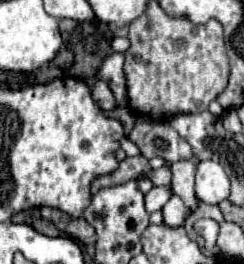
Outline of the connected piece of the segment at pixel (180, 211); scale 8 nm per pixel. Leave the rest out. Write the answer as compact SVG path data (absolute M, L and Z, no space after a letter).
M174 194L168 204L162 208L164 214L164 224L166 226L182 226L186 220L186 206L182 204L182 200Z

